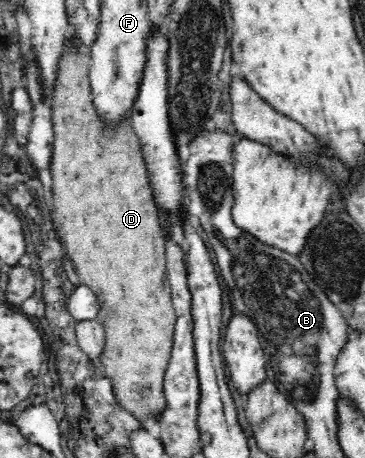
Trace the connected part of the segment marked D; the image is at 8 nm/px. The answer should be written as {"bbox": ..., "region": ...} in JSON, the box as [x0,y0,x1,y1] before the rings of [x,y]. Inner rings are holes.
{"bbox":[50,40,176,429],"region":[[[67,40],[66,46],[64,46],[64,54],[58,61],[58,70],[56,73],[56,80],[51,92],[51,108],[53,116],[53,127],[54,127],[54,154],[52,154],[52,160],[50,164],[51,178],[52,178],[52,194],[53,194],[53,210],[52,216],[54,216],[54,226],[58,228],[62,240],[66,242],[66,252],[70,258],[74,258],[74,266],[76,266],[76,272],[80,274],[80,284],[86,284],[90,286],[90,290],[98,296],[100,301],[100,310],[97,314],[97,321],[102,324],[105,330],[105,344],[102,354],[100,354],[100,365],[102,365],[102,373],[104,377],[112,381],[112,387],[114,387],[114,396],[119,406],[122,406],[124,410],[130,412],[140,423],[142,429],[144,424],[149,419],[158,421],[162,418],[164,410],[166,410],[166,396],[163,393],[163,380],[170,360],[171,350],[173,347],[173,334],[175,330],[176,315],[172,302],[171,286],[166,274],[166,247],[164,242],[164,234],[162,232],[162,226],[158,221],[158,210],[155,202],[153,201],[152,190],[149,185],[149,175],[143,161],[143,156],[139,147],[138,137],[133,131],[131,121],[128,119],[122,119],[119,125],[113,130],[108,131],[104,127],[104,121],[98,118],[98,111],[96,111],[96,105],[92,100],[92,93],[89,83],[89,68],[91,64],[90,54],[88,49],[84,46],[76,47],[76,44],[72,40]]]}

